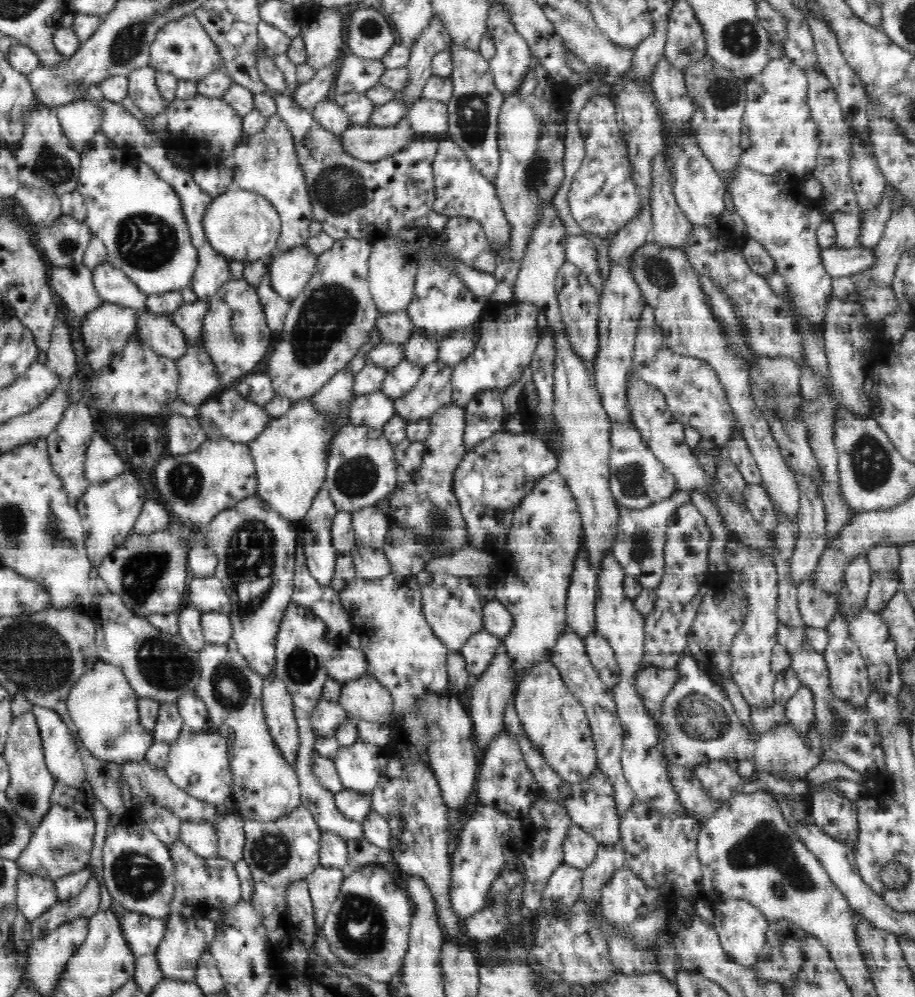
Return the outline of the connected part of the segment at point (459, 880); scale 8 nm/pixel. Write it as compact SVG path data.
M479 802L472 808L464 822L460 843L452 854L450 896L454 910L462 919L476 916L487 906L487 894L496 872L509 860L514 848L521 846L527 839L527 832L522 831L522 825L525 824Z

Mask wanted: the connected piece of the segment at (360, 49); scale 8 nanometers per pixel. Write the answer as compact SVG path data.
M374 7L357 9L351 14L347 46L356 58L380 62L394 45L387 21Z

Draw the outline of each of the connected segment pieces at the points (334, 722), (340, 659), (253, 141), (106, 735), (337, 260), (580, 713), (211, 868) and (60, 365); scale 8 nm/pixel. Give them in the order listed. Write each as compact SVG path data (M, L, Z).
M322 699L311 712L312 735L316 739L335 736L340 724L347 720L347 716L339 704L332 704Z
M339 641L340 648L328 662L329 678L342 686L356 682L368 674L368 664L364 652L354 649L344 641Z
M278 116L268 120L270 127L267 132L250 139L246 137L243 146L234 152L232 158L239 168L239 176L235 177L234 187L238 190L261 194L274 205L281 218L282 232L278 246L271 255L262 260L267 276L260 280L260 284L270 288L272 287L270 276L272 276L274 261L292 250L307 247L307 242L311 238L308 226L312 224L313 214L307 197L308 191L305 188L304 177L297 164L292 138Z
M100 662L72 687L67 707L83 745L99 759L120 765L128 761L144 761L156 741L153 732L141 724L138 702L140 697L126 675L120 669Z
M352 240L334 243L329 251L318 257L312 280L308 282L304 292L290 303L284 332L268 362L268 375L271 376L273 388L278 396L289 398L292 402L312 399L336 374L346 370L360 354L360 350L369 344L379 318L367 283L370 250L366 241Z
M542 664L530 672L520 686L516 696L516 708L532 743L547 757L548 763L567 780L569 784L588 782L598 772L598 755L594 743L591 723L582 705L562 682L561 674L553 664Z
M181 842L170 848L174 862L175 893L170 907L170 914L182 918L205 918L218 924L242 902L242 884L236 873L236 864L222 858L200 858Z
M58 324L52 336L50 348L47 350L48 367L58 376L74 377L76 374L76 354L72 344L72 332L68 324Z

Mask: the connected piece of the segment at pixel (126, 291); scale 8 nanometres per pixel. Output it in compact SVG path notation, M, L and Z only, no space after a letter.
M106 262L95 266L91 271L95 289L104 303L147 312L146 296L121 270Z

